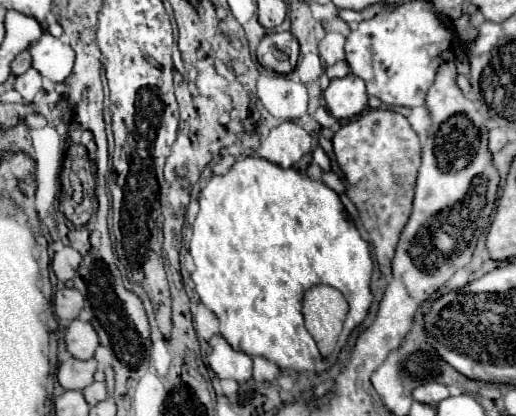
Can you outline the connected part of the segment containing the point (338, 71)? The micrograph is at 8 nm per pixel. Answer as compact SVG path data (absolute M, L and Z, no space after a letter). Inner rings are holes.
M337 61L337 63L329 65L325 73L327 73L327 77L329 77L329 79L335 79L335 77L345 77L345 75L349 73L349 65L347 65L345 61Z

